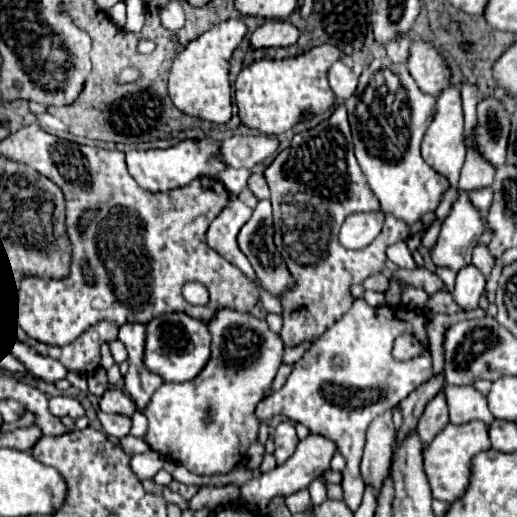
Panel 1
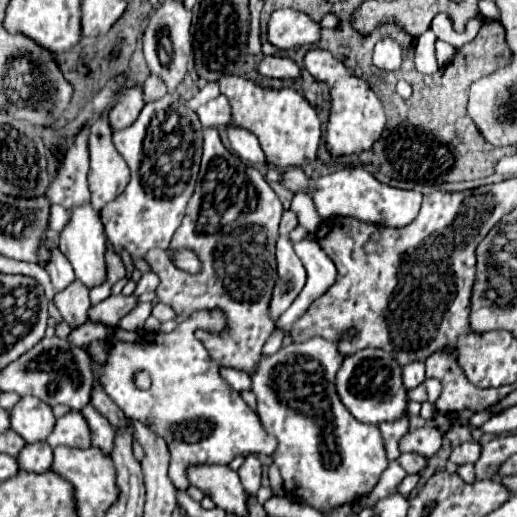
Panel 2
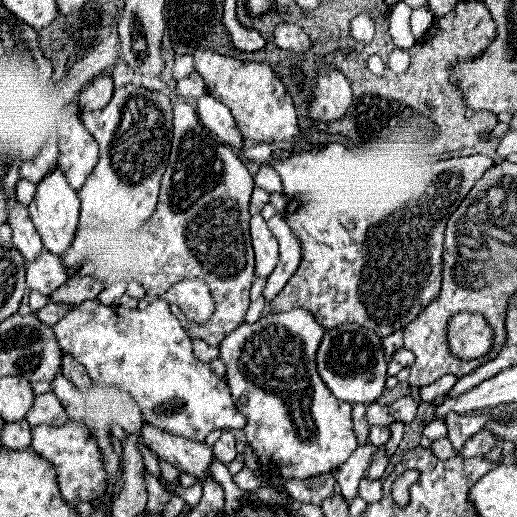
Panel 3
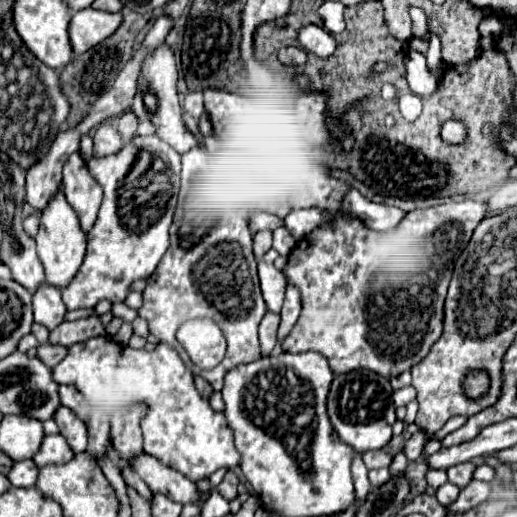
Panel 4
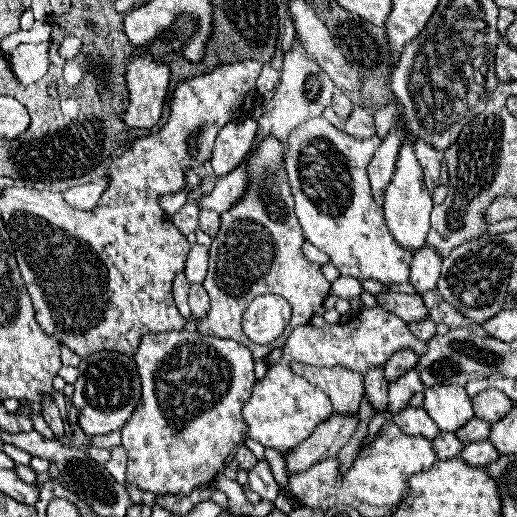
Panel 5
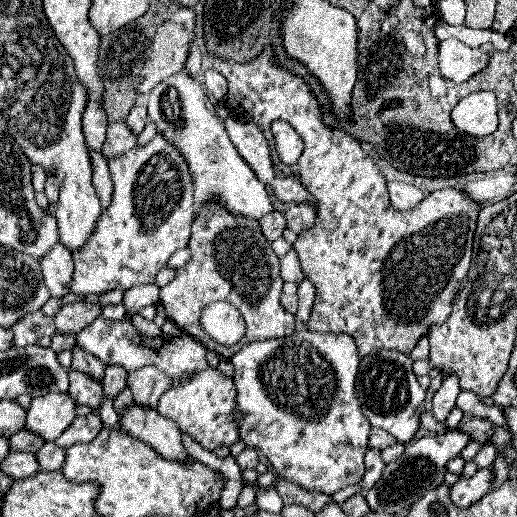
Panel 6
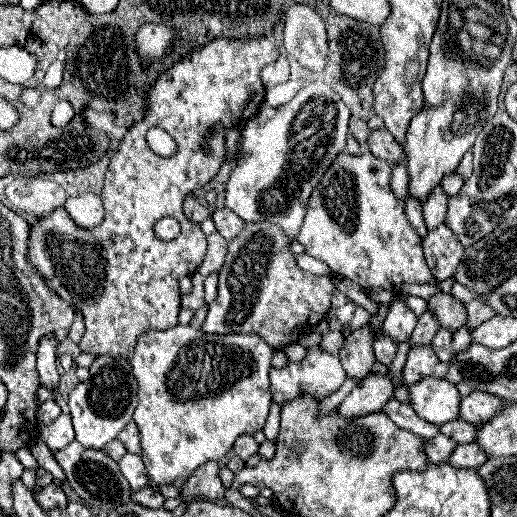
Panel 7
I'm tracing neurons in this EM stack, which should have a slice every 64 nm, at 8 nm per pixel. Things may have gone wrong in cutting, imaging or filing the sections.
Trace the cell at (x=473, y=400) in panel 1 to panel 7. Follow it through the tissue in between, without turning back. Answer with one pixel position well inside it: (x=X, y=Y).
(x=402, y=416)

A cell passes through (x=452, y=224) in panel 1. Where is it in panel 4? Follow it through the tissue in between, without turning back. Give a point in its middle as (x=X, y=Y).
(x=61, y=246)

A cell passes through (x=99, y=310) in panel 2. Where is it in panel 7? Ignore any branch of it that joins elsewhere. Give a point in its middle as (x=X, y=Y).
(x=452, y=315)

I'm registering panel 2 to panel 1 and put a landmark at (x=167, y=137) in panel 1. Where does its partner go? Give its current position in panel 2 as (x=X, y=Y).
(x=385, y=177)

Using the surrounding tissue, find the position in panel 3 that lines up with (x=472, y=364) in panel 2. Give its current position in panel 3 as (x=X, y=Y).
(x=447, y=338)

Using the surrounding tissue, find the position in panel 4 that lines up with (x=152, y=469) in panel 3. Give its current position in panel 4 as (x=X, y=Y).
(x=156, y=510)

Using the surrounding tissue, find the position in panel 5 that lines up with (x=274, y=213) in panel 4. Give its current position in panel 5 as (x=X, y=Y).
(x=193, y=192)

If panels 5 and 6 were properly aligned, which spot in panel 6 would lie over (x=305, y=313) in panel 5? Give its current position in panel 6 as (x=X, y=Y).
(x=184, y=319)

